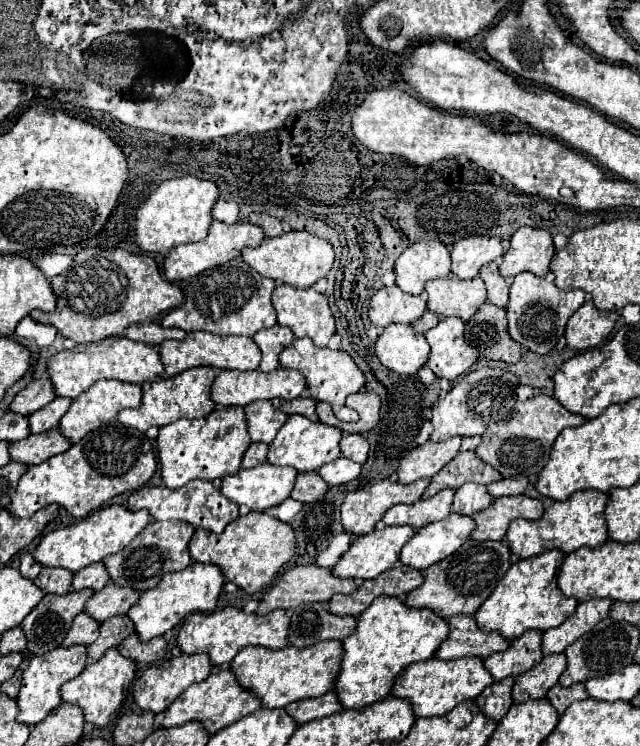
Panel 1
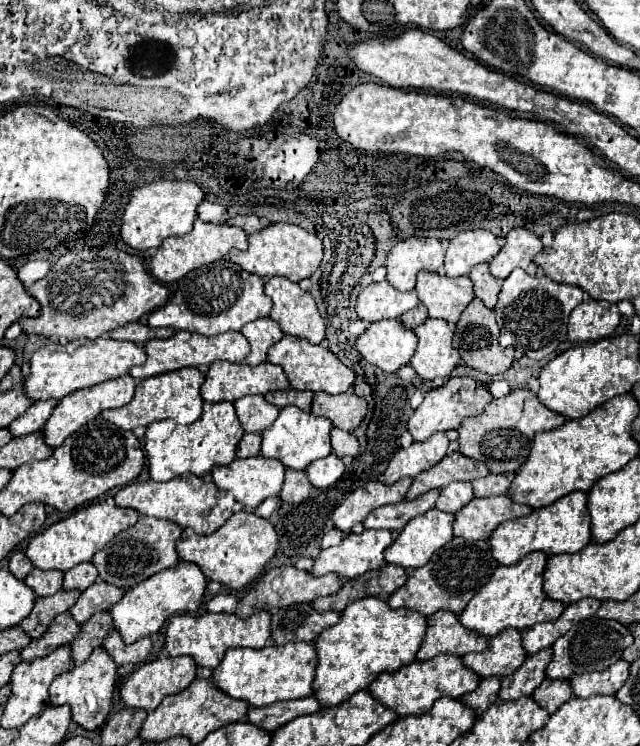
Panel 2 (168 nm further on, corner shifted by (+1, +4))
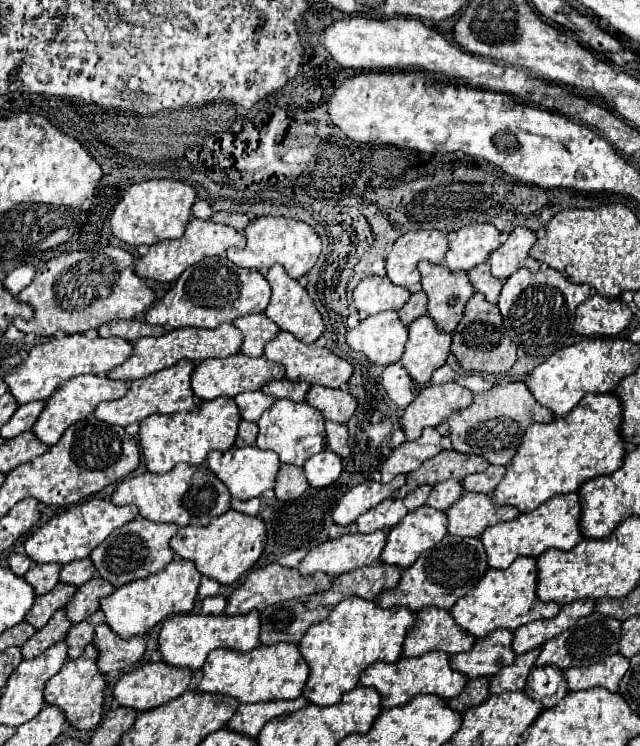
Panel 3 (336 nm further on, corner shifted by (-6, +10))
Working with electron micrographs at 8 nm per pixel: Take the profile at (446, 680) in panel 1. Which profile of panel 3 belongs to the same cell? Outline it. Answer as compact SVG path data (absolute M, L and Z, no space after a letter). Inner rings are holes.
M429 652L423 656L415 656L415 658L401 658L401 662L397 660L393 664L375 662L361 672L359 684L375 688L381 694L381 708L393 708L393 706L403 706L405 702L409 702L411 698L419 694L435 694L443 700L455 698L461 694L467 680L463 678L463 674L457 674L455 670L449 668L447 654Z

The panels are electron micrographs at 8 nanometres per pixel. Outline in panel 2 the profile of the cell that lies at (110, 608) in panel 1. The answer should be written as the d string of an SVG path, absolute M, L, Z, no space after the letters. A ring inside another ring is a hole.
M98 580L96 584L92 584L90 588L86 588L82 592L82 596L78 598L78 602L70 608L70 614L80 624L84 624L92 614L110 610L118 600L122 600L122 596L124 596L122 588Z

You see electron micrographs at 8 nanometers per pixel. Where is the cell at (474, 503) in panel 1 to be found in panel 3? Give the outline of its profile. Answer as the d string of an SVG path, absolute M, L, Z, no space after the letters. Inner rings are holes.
M445 480L433 486L427 504L435 510L447 510L459 496L463 494L461 490L461 482L453 482L453 480Z

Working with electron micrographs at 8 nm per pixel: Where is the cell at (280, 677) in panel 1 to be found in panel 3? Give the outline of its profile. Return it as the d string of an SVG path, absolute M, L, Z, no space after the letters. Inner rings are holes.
M273 644L257 646L249 652L235 650L213 650L209 652L203 668L203 678L195 686L199 694L223 694L239 700L241 704L271 702L271 700L295 700L301 696L305 678L309 676L309 666L301 658L297 644Z

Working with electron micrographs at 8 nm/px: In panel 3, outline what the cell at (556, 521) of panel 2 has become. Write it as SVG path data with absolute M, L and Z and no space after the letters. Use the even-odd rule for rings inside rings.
M575 492L555 496L547 502L543 502L539 508L527 514L519 514L511 522L501 522L495 526L489 526L481 534L481 542L487 552L487 564L495 570L505 570L511 566L511 562L519 556L537 558L549 548L557 550L571 550L581 540L579 532L579 496Z

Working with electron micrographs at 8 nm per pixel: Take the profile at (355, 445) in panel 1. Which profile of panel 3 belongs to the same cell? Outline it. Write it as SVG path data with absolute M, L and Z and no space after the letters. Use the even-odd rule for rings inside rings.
M325 422L325 442L327 448L333 450L339 456L349 456L349 434L347 434L347 426L345 424L337 424L337 422Z

